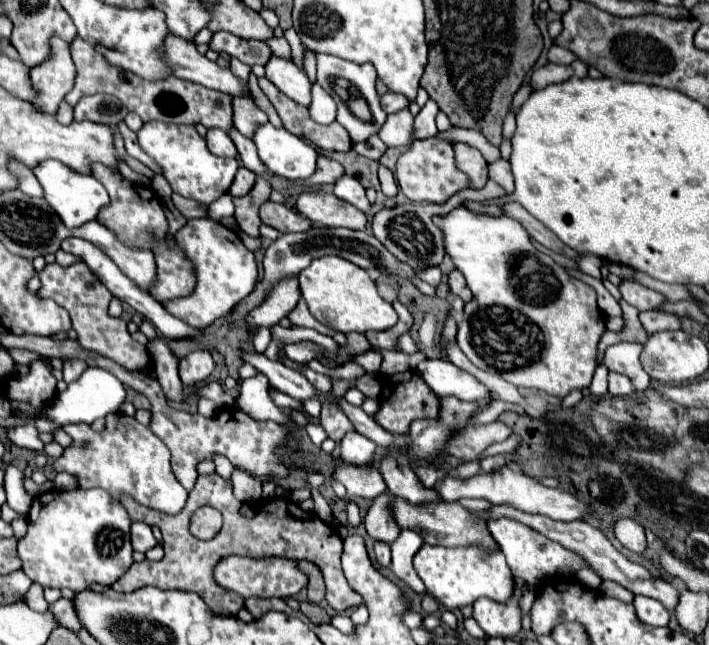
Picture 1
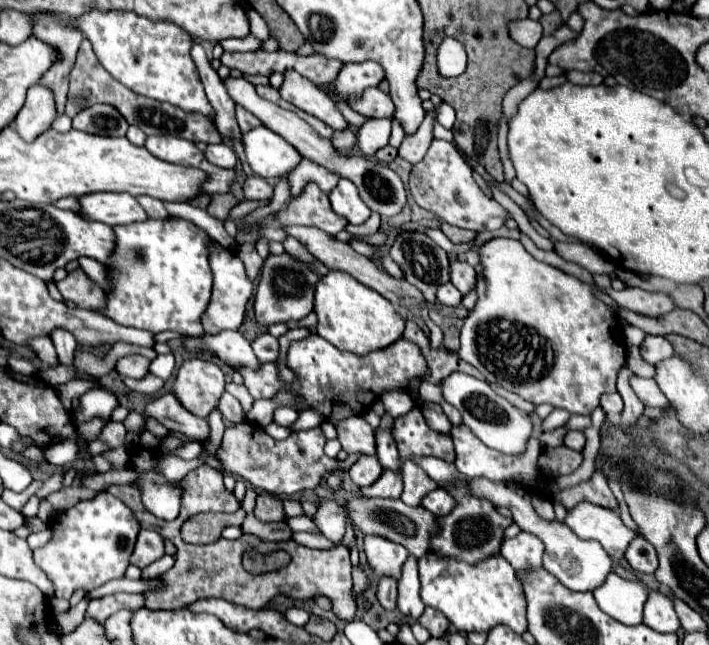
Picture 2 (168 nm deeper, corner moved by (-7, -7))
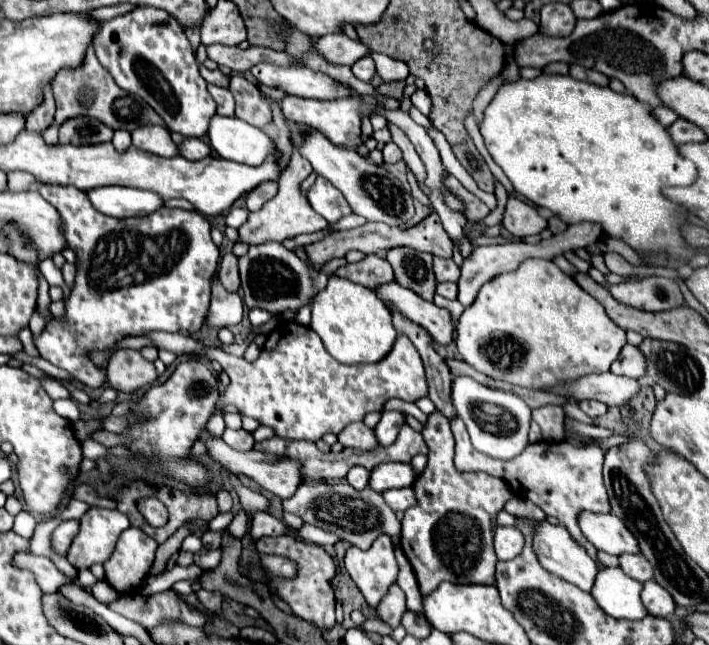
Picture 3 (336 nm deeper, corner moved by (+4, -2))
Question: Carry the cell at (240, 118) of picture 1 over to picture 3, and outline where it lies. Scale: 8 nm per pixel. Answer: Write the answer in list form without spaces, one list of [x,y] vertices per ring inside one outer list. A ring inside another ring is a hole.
[[[208,84],[208,92],[212,94],[216,102],[216,114],[220,116],[234,116],[234,98],[228,88],[220,88],[214,84]]]

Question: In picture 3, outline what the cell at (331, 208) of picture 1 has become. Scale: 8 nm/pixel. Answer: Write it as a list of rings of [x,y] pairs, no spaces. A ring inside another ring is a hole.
[[[294,148],[288,168],[284,170],[284,174],[278,180],[278,194],[264,204],[264,208],[260,208],[258,212],[250,212],[248,222],[244,226],[238,228],[238,242],[242,244],[262,244],[268,240],[274,242],[284,242],[286,238],[294,238],[298,234],[310,234],[310,232],[318,232],[324,230],[328,226],[328,222],[324,222],[324,218],[320,218],[320,214],[316,214],[312,210],[312,206],[308,204],[306,196],[300,192],[300,182],[312,172],[312,166],[306,158],[300,156],[298,148]]]

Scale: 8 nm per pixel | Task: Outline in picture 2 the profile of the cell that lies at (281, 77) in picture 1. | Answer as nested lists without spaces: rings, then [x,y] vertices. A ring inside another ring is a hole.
[[[287,71],[283,75],[285,75],[285,81],[279,89],[283,99],[287,99],[295,107],[303,109],[305,113],[325,121],[333,129],[341,131],[347,127],[347,121],[343,119],[339,109],[333,105],[333,101],[327,97],[327,93],[319,85],[311,83],[309,79],[303,79],[295,71]]]

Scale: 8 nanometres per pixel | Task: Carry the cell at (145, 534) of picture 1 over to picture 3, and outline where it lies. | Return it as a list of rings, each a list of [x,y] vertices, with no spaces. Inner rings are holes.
[[[128,528],[120,534],[120,540],[116,544],[116,550],[112,552],[112,558],[108,558],[108,562],[104,562],[104,570],[106,570],[106,582],[122,594],[136,594],[144,582],[144,578],[148,576],[148,570],[154,562],[154,554],[156,554],[158,542],[148,538],[140,528]]]

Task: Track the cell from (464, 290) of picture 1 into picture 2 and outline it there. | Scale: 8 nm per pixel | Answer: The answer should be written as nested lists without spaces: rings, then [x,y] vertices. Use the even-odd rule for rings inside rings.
[[[453,261],[451,263],[451,283],[463,293],[471,293],[475,289],[475,279],[477,279],[477,273],[471,265],[467,263],[461,263],[461,261]]]

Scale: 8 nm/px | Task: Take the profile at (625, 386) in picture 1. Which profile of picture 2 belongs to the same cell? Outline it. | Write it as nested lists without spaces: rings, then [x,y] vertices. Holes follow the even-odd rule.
[[[615,391],[615,393],[607,393],[601,397],[601,407],[605,409],[607,417],[619,417],[621,411],[623,411],[623,399],[621,395]]]

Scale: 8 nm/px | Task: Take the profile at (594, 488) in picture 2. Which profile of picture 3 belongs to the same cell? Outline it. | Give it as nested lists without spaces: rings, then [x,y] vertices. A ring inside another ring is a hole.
[[[460,418],[452,420],[452,432],[454,432],[454,440],[456,440],[456,468],[460,472],[470,472],[470,470],[472,472],[486,472],[490,476],[506,480],[514,494],[518,488],[518,494],[522,498],[530,498],[546,514],[552,514],[560,522],[564,522],[564,526],[568,528],[572,538],[588,550],[588,556],[594,558],[598,570],[604,568],[600,564],[600,560],[596,558],[596,548],[584,538],[584,534],[580,532],[580,526],[578,526],[580,510],[588,510],[594,514],[610,512],[606,488],[602,482],[604,452],[598,446],[578,448],[578,446],[572,446],[568,442],[536,442],[536,444],[528,444],[520,456],[516,456],[508,462],[500,462],[500,460],[488,458],[472,448],[466,426],[464,426],[464,422],[460,422]]]

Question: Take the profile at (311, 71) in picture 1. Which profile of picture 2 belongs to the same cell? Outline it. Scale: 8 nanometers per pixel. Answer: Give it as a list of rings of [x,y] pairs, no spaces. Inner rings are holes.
[[[329,93],[328,96],[335,103],[337,108],[340,110],[340,112],[344,116],[344,118],[346,120],[348,120],[347,122],[349,122],[351,125],[354,126],[353,131],[356,134],[357,129],[363,123],[365,123],[365,121],[368,119],[368,117],[365,117],[365,116],[353,111],[348,105],[345,105],[344,103],[338,102],[336,99],[333,98],[332,94]]]

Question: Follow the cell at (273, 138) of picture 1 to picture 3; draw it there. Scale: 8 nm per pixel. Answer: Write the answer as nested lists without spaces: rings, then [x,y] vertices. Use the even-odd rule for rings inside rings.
[[[212,116],[208,126],[208,144],[218,156],[248,166],[260,166],[272,152],[272,138],[240,118]]]

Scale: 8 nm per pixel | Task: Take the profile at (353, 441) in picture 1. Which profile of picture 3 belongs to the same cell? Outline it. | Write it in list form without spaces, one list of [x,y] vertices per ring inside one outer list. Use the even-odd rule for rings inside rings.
[[[354,466],[354,468],[348,472],[348,476],[346,476],[348,484],[350,484],[352,488],[356,488],[356,490],[364,490],[364,488],[368,486],[368,478],[370,478],[370,472],[368,472],[366,468],[362,468],[362,466]]]

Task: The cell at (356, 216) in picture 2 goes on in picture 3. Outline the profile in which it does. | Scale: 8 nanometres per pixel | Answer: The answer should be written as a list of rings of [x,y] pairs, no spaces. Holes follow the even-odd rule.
[[[316,176],[316,182],[314,186],[308,190],[306,194],[310,206],[320,214],[324,216],[330,224],[332,222],[338,222],[342,216],[348,216],[352,210],[346,202],[346,198],[342,198],[340,190],[336,190],[326,178],[322,176]]]

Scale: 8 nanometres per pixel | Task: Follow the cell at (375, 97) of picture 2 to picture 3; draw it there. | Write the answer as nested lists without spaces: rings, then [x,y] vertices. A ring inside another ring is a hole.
[[[262,62],[262,64],[252,66],[250,74],[256,78],[256,82],[264,86],[276,86],[300,98],[332,100],[332,98],[348,96],[348,90],[344,86],[338,86],[336,80],[332,80],[326,74],[314,72],[306,66],[288,68],[288,66],[276,66],[276,64]]]

